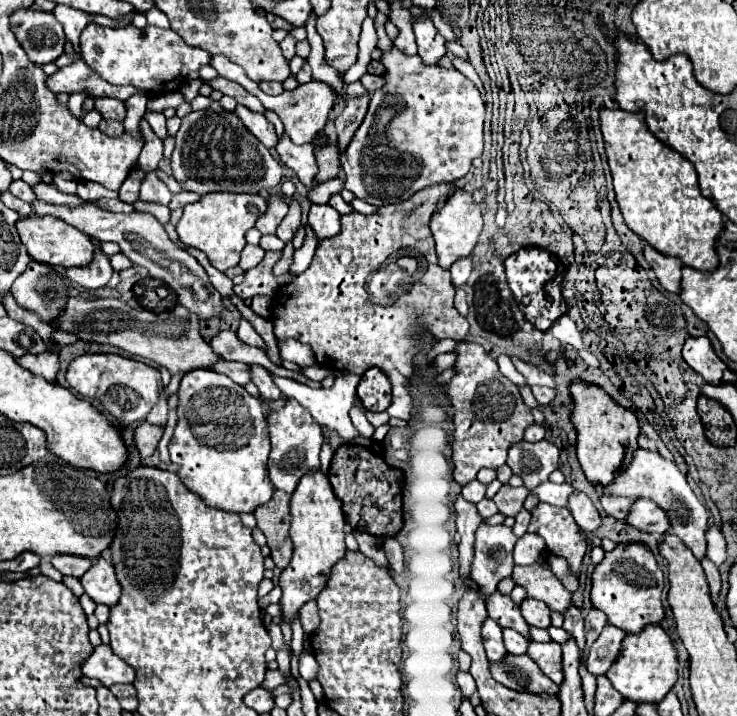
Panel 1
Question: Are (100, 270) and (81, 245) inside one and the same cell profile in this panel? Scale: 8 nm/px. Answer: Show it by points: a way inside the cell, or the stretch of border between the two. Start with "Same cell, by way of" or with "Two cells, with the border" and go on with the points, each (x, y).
Two cells, with the border (63, 270), (69, 267), (82, 267), (90, 264), (95, 253), (94, 242)

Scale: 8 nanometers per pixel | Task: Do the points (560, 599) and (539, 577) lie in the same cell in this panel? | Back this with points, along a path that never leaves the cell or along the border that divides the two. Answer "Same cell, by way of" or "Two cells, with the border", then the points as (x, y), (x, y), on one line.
Same cell, by way of (560, 598)

